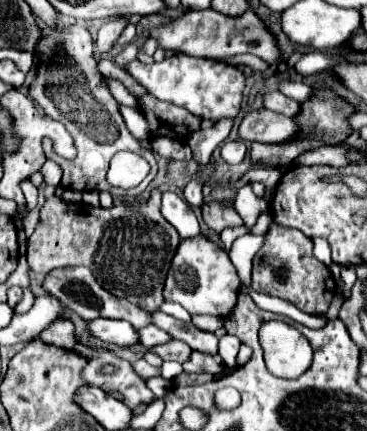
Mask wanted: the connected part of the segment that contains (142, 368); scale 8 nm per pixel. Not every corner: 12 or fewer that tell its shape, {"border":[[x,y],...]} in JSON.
{"border":[[145,359],[133,363],[133,371],[143,379],[159,375]]}

